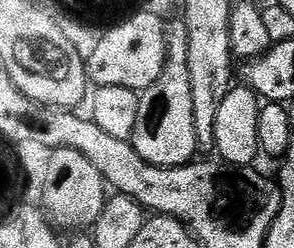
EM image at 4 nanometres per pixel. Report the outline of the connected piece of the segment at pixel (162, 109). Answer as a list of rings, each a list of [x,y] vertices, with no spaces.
[[[170,23],[165,33],[165,65],[155,82],[140,93],[135,130],[131,137],[134,150],[148,164],[179,166],[194,159],[199,137],[191,110],[191,70],[187,66],[189,35],[184,23]]]

